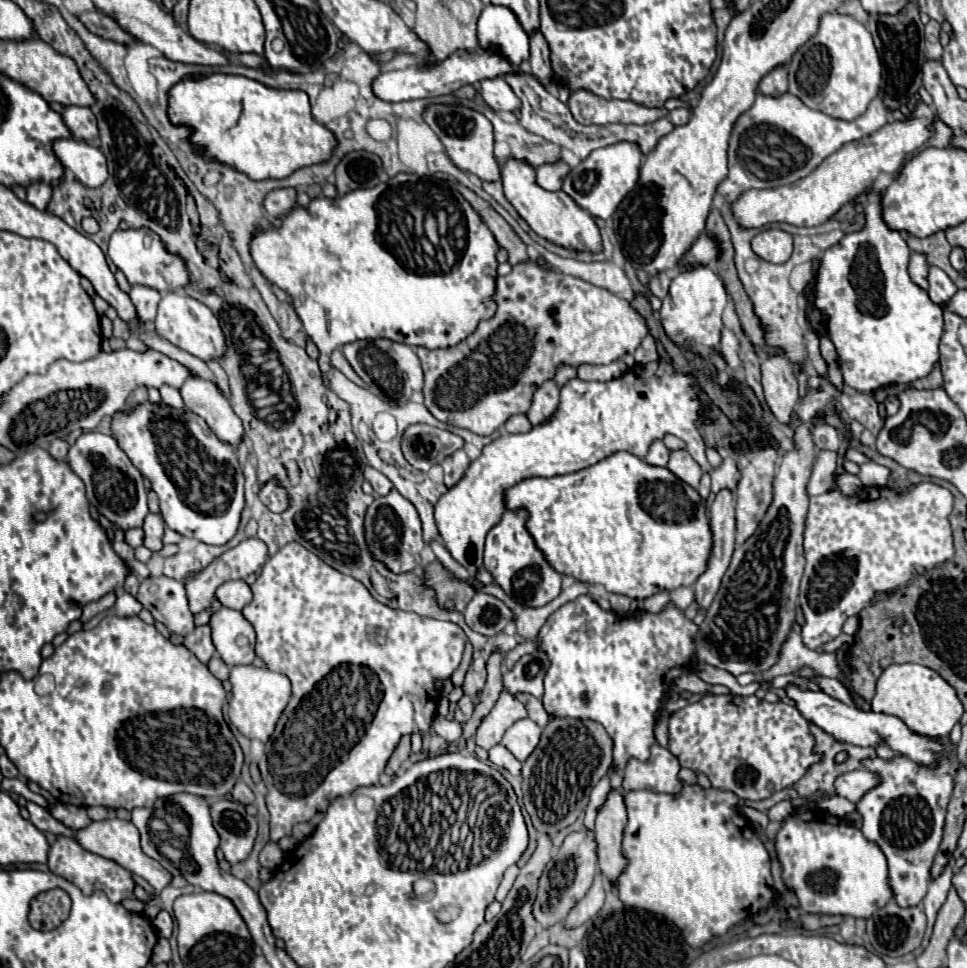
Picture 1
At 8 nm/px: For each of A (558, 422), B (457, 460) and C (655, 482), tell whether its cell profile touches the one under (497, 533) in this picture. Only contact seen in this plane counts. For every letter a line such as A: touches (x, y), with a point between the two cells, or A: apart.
A: touches (486, 535)
B: apart
C: touches (534, 539)

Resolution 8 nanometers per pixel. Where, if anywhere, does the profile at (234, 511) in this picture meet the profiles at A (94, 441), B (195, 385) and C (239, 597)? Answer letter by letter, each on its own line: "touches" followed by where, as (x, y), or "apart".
A: touches (127, 456)
B: touches (210, 428)
C: apart

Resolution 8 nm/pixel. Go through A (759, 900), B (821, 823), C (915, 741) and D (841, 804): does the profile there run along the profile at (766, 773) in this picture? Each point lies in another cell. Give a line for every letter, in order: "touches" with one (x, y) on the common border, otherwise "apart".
A: touches (729, 790)
B: apart
C: touches (801, 714)
D: apart

